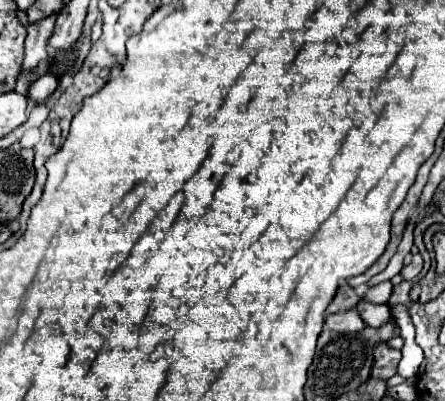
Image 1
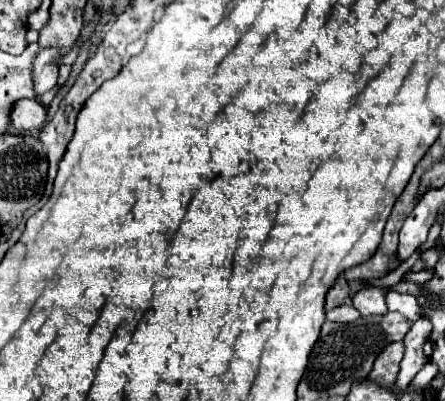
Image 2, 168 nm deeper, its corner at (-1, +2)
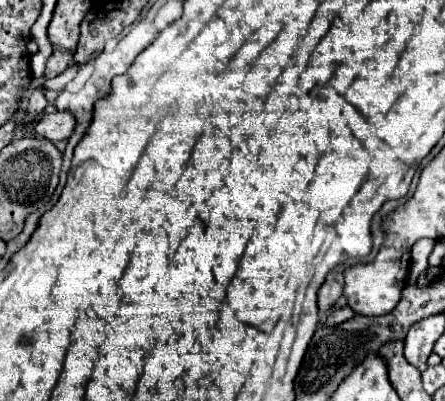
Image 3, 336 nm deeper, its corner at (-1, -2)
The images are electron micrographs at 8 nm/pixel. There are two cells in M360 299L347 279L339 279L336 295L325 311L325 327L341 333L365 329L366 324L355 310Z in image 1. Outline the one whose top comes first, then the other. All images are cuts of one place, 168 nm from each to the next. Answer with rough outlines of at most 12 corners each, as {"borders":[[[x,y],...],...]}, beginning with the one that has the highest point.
{"borders":[[[339,279],[325,315],[356,309],[360,299],[347,279]],[[352,308],[325,315],[325,327],[341,333],[365,329]]]}

